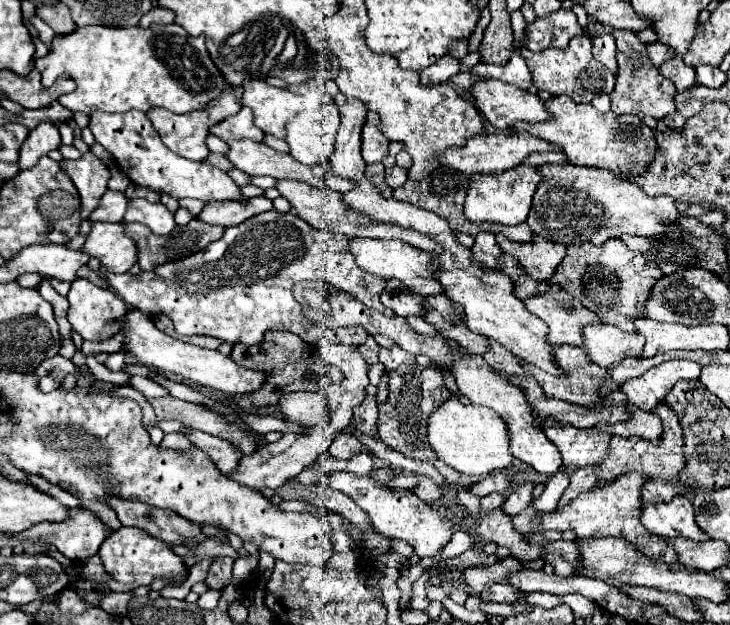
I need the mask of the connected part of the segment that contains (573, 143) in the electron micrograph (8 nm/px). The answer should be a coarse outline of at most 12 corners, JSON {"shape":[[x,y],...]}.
{"shape":[[570,96],[544,102],[548,120],[516,122],[558,144],[572,164],[644,172],[654,132],[638,116]]}

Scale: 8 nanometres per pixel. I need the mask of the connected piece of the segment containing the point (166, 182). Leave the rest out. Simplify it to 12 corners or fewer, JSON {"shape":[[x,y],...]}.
{"shape":[[140,110],[92,112],[94,138],[138,186],[244,200],[208,162],[168,150]]}

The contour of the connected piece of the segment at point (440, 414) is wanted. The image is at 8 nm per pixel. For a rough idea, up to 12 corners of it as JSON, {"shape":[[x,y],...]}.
{"shape":[[452,394],[430,414],[438,460],[468,476],[516,466],[500,416]]}

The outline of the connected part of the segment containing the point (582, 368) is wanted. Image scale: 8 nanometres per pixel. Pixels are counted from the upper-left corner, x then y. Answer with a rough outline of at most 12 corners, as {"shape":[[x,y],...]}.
{"shape":[[552,346],[560,374],[530,364],[548,398],[598,406],[606,370],[584,348]]}

